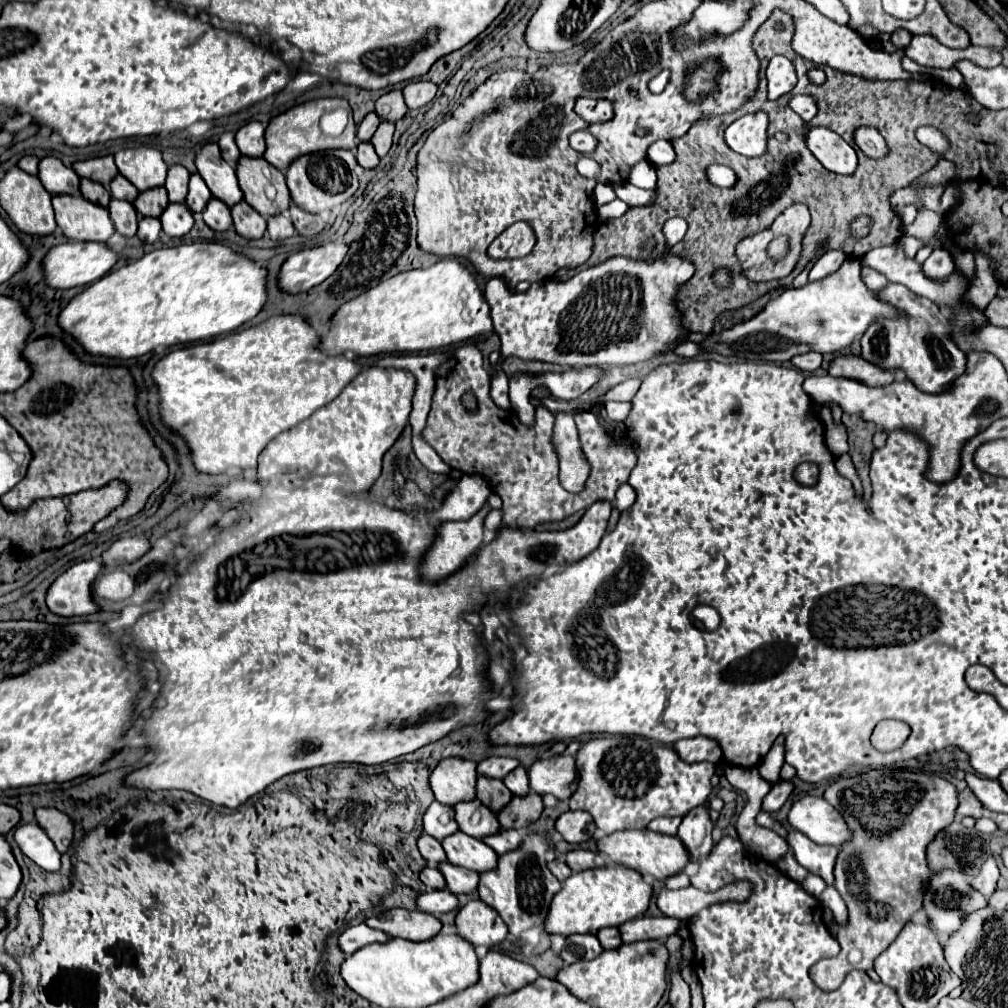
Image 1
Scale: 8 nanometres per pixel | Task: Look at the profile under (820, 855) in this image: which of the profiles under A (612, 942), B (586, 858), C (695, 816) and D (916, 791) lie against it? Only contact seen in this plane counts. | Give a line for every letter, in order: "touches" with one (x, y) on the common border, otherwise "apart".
A: apart
B: apart
C: apart
D: touches (834, 866)

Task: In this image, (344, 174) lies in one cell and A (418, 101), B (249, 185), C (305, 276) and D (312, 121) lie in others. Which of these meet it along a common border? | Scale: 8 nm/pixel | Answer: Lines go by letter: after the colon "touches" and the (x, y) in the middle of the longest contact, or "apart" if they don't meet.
A: apart
B: touches (288, 188)
C: apart
D: touches (317, 152)

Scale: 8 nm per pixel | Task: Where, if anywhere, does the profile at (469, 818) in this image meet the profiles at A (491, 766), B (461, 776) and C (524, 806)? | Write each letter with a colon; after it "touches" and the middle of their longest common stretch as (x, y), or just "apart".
A: apart
B: touches (464, 800)
C: touches (498, 820)

